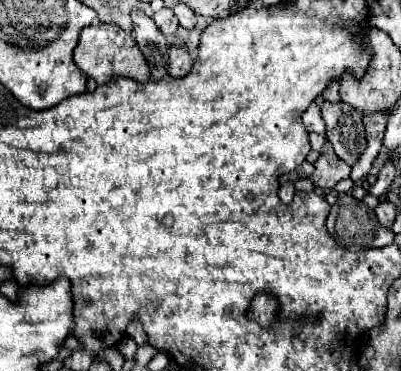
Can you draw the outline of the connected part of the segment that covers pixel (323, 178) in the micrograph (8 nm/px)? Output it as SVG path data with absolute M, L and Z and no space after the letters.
M327 141L327 147L323 147L319 159L315 161L315 171L309 177L309 181L319 189L333 189L337 181L347 179L349 173L351 173L351 167L335 155L331 143Z

